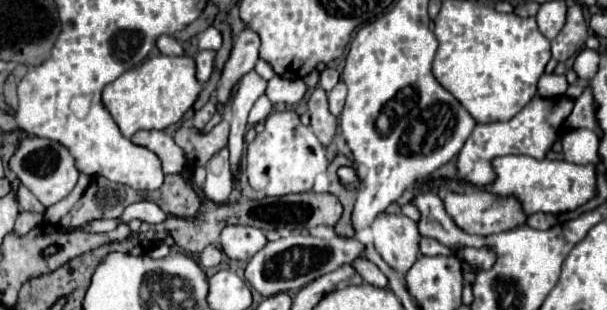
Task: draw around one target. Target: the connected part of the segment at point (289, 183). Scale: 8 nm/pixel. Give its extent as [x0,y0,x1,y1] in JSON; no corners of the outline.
[246,111,328,197]

